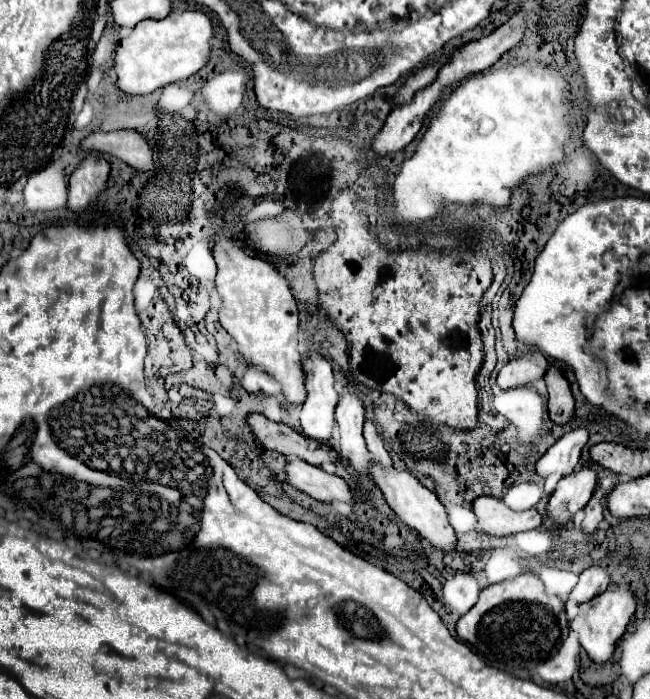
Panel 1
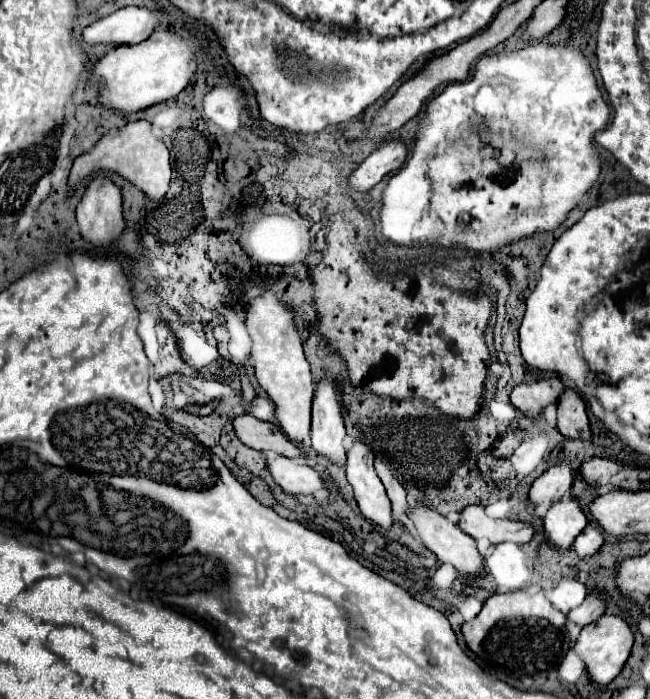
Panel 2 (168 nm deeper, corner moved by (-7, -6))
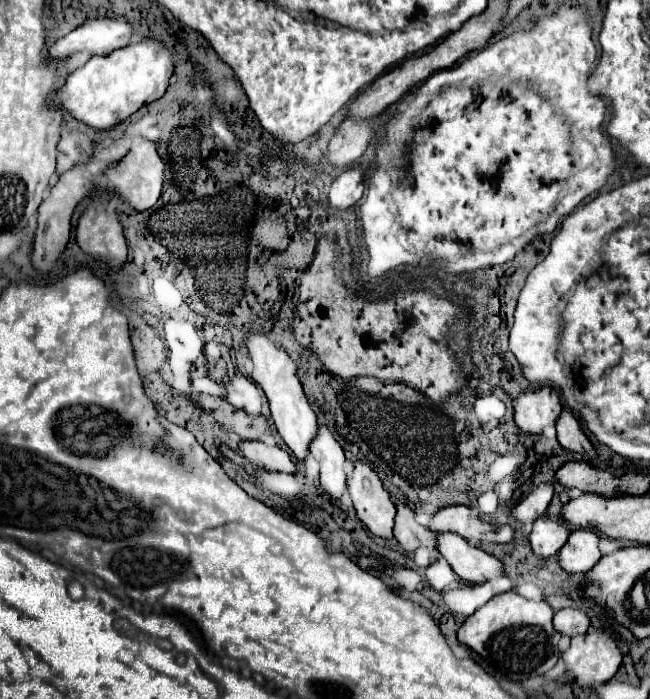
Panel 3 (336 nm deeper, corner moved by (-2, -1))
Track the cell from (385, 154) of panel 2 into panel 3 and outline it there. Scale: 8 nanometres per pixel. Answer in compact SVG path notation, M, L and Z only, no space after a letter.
M354 166L334 178L330 186L330 206L332 208L344 210L344 208L354 206L362 198L364 172L366 172L366 166Z

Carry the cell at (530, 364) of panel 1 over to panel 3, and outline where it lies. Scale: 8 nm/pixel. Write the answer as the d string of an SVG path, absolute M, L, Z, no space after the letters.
M540 386L514 398L514 422L528 434L542 434L542 428L554 424L560 412L560 394L552 386Z

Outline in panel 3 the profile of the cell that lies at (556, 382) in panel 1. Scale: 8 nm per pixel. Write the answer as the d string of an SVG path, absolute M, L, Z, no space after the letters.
M564 408L562 414L558 416L556 430L558 430L558 442L562 444L562 448L582 452L582 454L586 454L590 458L596 454L590 440L588 440L588 436L584 434L584 430L580 426L578 416L570 408Z

